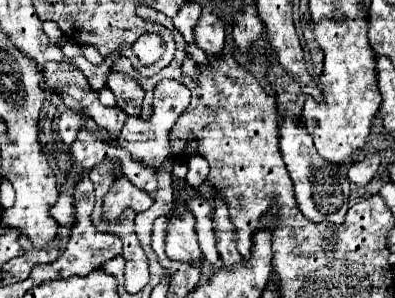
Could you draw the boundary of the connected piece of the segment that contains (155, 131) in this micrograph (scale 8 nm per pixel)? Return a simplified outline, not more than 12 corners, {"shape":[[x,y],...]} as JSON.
{"shape":[[164,79],[154,89],[154,115],[130,117],[118,137],[78,111],[86,131],[126,149],[160,171],[172,163],[170,129],[190,91]]}

